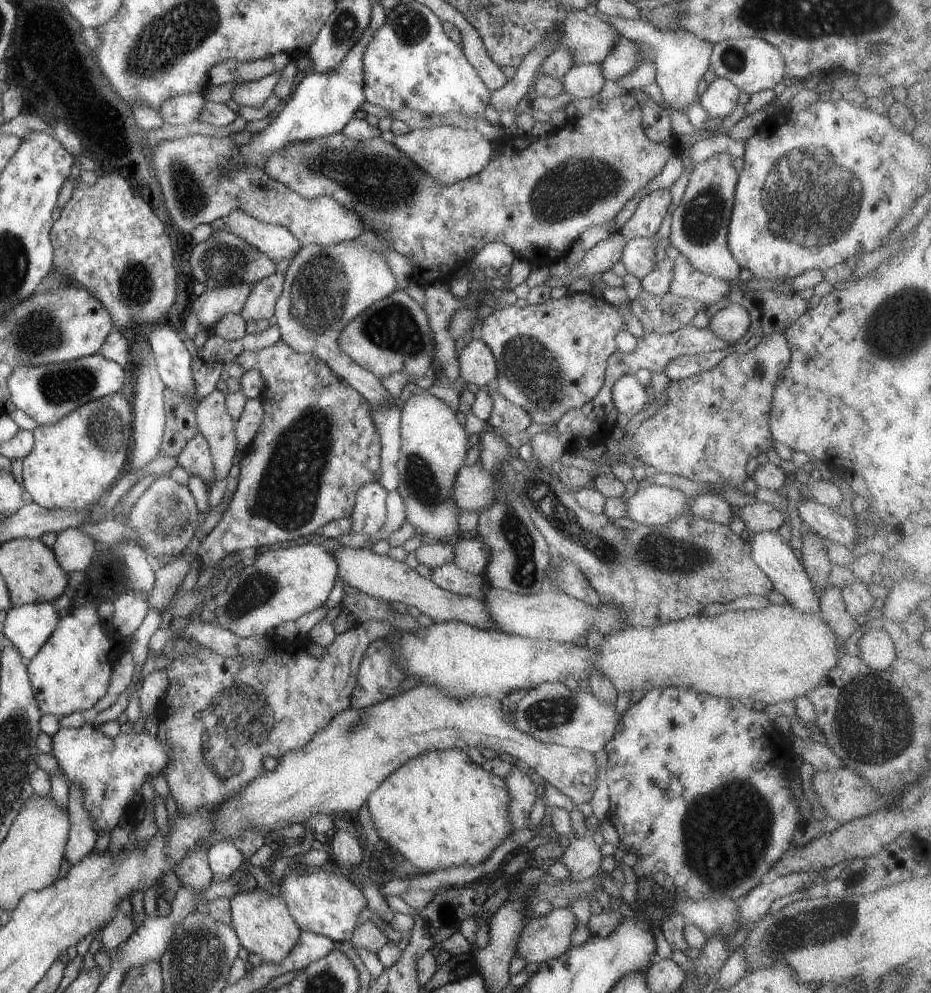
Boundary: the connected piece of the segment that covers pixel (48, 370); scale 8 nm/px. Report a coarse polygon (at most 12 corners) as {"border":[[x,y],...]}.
{"border":[[98,352],[16,367],[10,398],[38,425],[120,392],[126,367]]}

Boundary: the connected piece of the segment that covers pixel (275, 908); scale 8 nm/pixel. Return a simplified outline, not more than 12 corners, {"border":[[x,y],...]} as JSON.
{"border":[[260,886],[231,898],[241,946],[279,963],[301,928]]}

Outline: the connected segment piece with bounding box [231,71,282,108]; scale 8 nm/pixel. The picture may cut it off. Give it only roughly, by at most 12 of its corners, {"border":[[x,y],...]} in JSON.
{"border":[[276,71],[257,81],[237,83],[231,99],[258,108],[282,80]]}

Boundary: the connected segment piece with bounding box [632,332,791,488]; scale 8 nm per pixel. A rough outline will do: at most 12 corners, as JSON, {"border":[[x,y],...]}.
{"border":[[772,332],[670,381],[634,430],[658,473],[740,488],[773,448],[790,359]]}

